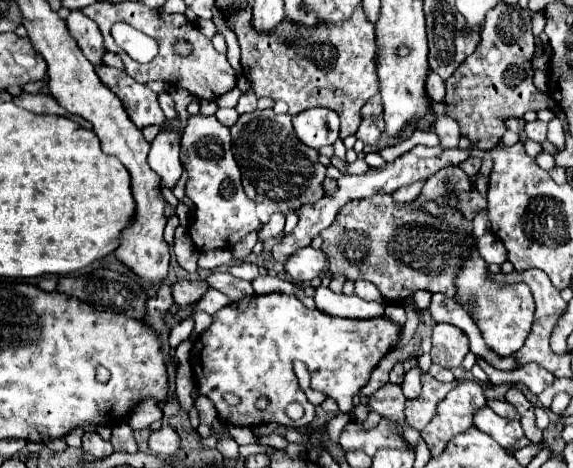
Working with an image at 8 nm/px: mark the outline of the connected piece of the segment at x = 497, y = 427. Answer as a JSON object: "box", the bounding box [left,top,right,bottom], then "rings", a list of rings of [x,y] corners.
{"box":[473,407,523,447],"rings":[[[481,407],[475,415],[473,415],[473,425],[487,433],[489,437],[493,437],[501,447],[509,447],[513,445],[513,441],[519,441],[523,437],[523,431],[519,427],[519,421],[509,421],[501,415],[497,415],[495,411],[491,411],[489,407]]]}

